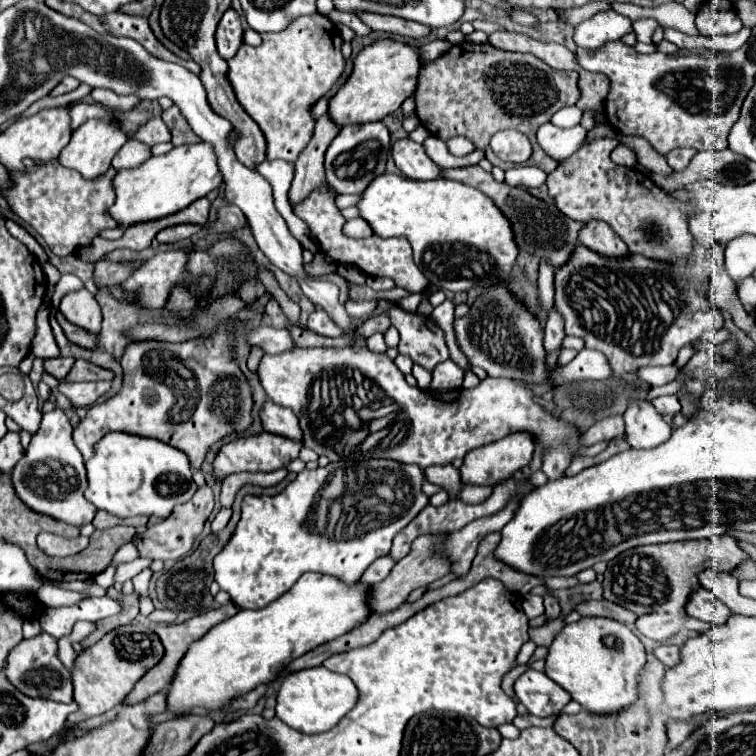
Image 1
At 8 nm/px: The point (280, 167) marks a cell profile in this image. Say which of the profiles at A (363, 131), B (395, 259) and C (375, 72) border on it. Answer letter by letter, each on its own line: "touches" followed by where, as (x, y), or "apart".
A: apart
B: touches (303, 222)
C: apart

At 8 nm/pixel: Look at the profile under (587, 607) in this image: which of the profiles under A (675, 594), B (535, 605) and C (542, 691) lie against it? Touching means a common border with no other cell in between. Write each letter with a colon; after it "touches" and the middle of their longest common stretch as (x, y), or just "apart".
A: touches (620, 605)
B: apart
C: apart

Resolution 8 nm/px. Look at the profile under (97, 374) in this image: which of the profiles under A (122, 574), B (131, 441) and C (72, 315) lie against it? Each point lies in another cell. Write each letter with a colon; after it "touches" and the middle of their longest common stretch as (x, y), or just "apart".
A: apart
B: apart
C: apart

